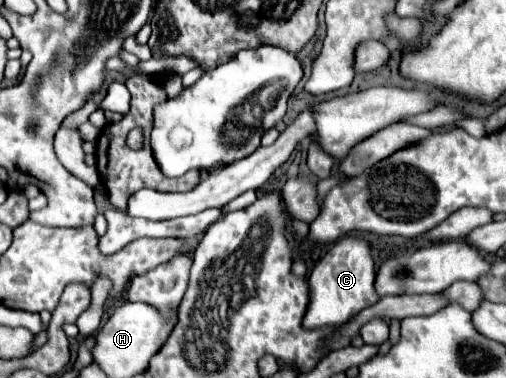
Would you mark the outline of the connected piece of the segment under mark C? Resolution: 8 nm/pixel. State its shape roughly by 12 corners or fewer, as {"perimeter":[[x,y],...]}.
{"perimeter":[[343,236],[309,276],[307,328],[379,300],[369,242]]}

